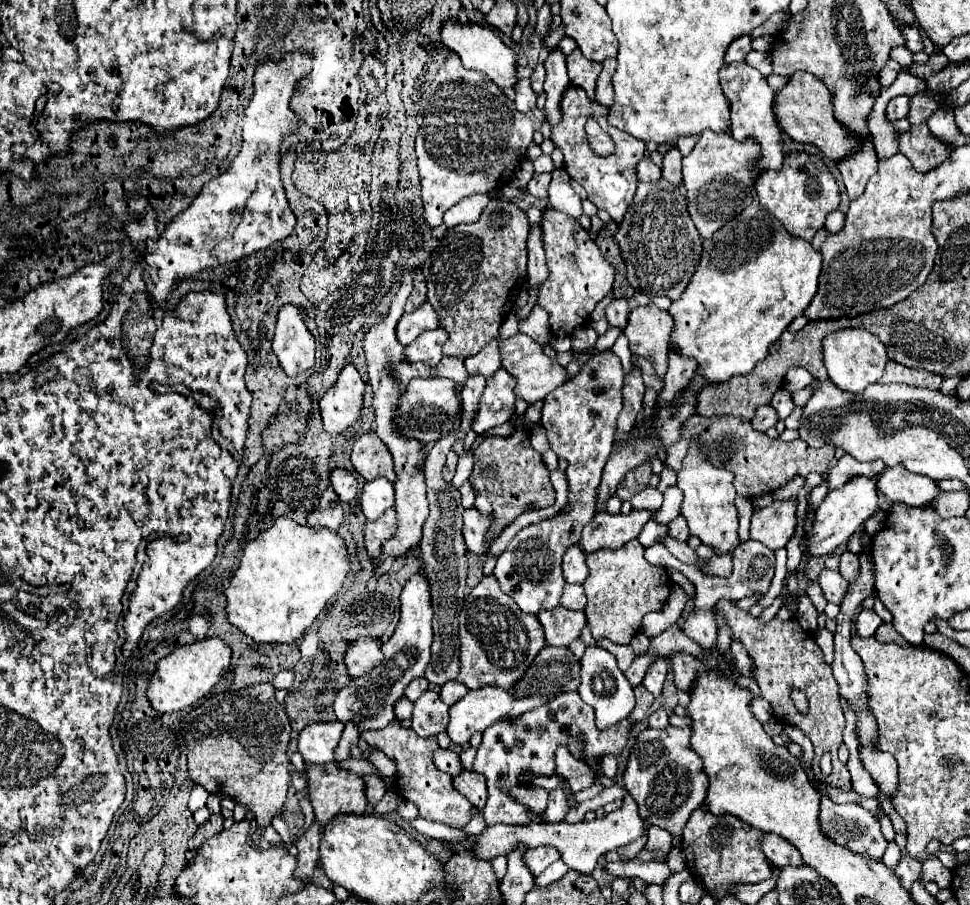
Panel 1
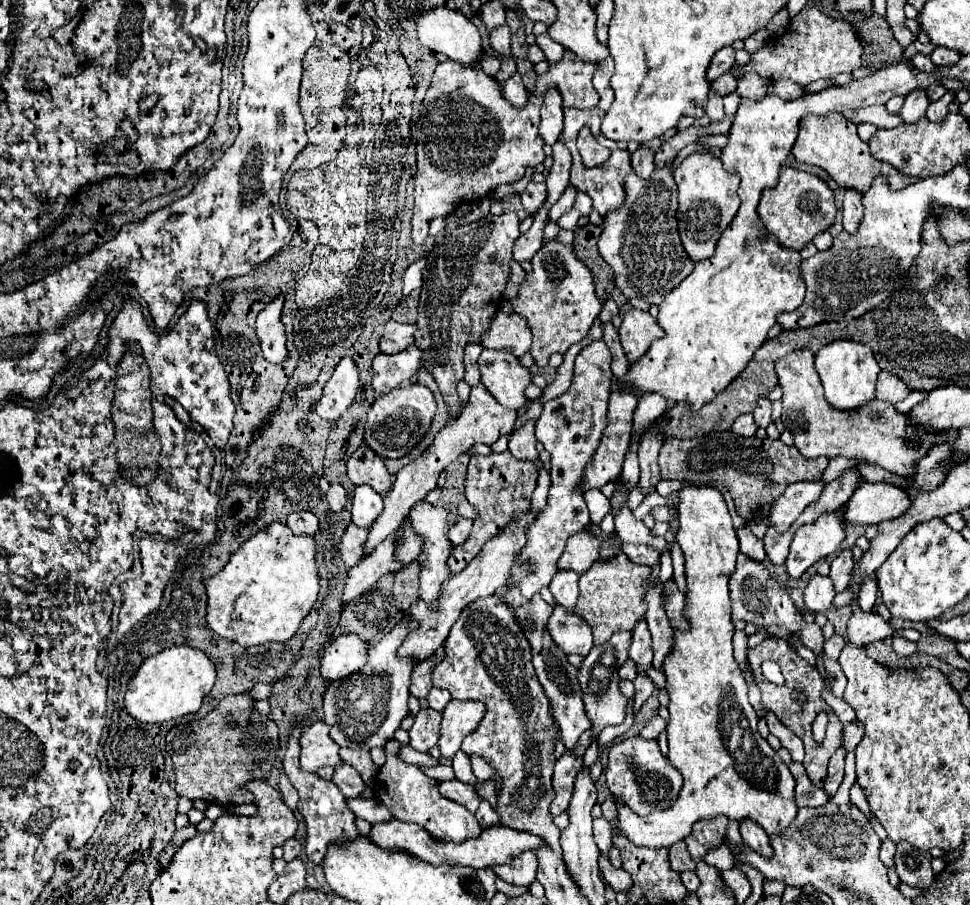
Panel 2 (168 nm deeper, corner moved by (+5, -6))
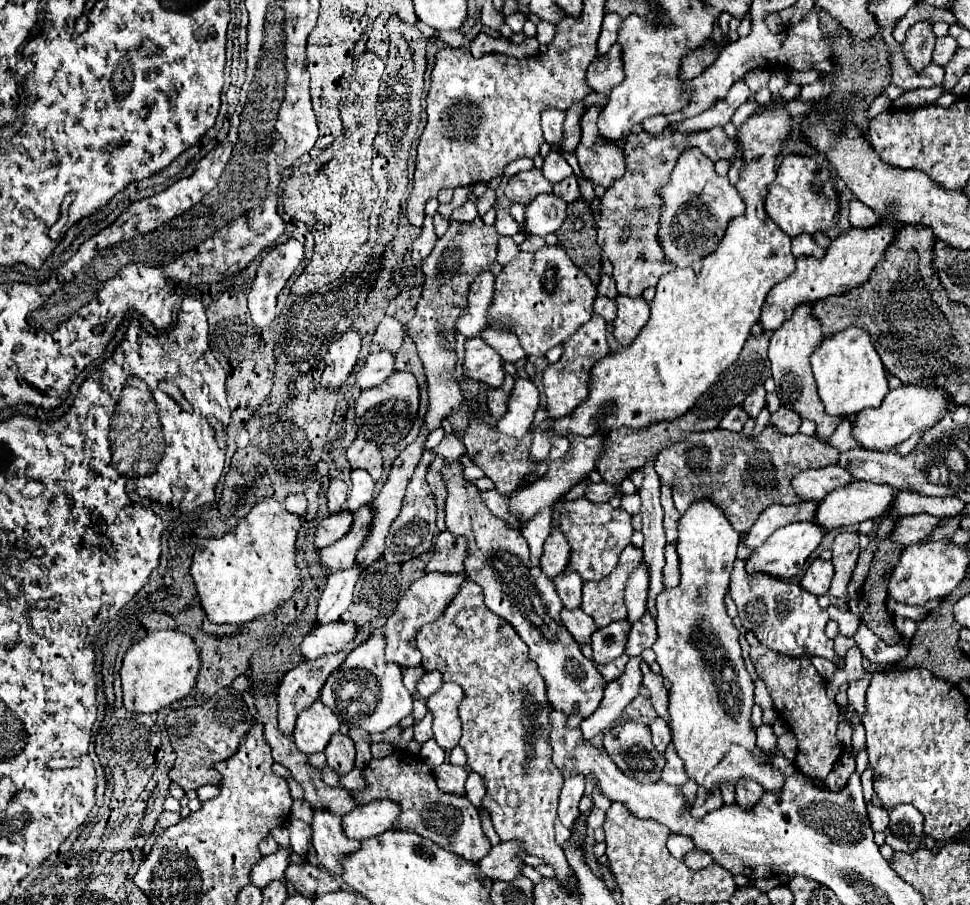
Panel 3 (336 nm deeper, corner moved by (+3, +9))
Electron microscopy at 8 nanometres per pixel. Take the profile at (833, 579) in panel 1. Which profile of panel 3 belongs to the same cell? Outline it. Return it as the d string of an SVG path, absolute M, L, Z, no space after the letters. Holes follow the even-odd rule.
M817 558L817 560L813 560L813 564L807 568L805 576L801 578L801 586L815 596L823 596L823 594L827 594L827 590L831 586L831 578L833 578L833 564Z

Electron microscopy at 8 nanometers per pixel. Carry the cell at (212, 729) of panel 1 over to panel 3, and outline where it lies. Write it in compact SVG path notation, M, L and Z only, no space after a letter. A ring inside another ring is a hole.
M221 688L213 698L199 706L171 710L165 718L165 726L175 748L177 760L169 778L183 790L193 790L203 784L219 784L221 774L215 770L217 762L231 758L239 744L245 740L249 728L253 728L253 716L247 710L243 696L233 688Z

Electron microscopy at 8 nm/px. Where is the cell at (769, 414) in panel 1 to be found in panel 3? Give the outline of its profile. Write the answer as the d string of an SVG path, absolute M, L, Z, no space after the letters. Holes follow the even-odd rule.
M733 406L731 412L721 420L721 428L727 428L727 430L735 430L735 432L741 432L743 430L743 424L747 422L747 412L741 408L741 406Z

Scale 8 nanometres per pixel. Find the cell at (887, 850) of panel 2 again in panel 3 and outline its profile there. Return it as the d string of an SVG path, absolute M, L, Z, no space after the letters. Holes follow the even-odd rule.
M867 806L867 812L869 812L869 820L871 820L873 830L883 832L887 828L887 824L889 824L887 812L881 806Z

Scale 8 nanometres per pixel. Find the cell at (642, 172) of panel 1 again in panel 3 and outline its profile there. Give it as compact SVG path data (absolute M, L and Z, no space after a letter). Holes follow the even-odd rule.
M651 116L649 120L643 120L641 126L649 134L659 134L659 132L663 132L667 128L667 120L665 120L665 116Z

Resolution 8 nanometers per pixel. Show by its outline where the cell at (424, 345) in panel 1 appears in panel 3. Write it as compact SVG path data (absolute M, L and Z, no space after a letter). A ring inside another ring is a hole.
M381 350L377 354L369 354L365 360L365 366L357 374L357 384L361 388L383 384L391 374L395 372L395 356L387 350Z

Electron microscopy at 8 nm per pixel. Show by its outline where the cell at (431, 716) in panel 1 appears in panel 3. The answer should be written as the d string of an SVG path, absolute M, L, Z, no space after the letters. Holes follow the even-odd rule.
M427 712L425 718L419 720L419 722L413 726L413 728L415 728L415 740L421 742L421 744L423 744L425 740L429 740L429 738L433 736L431 726L433 726L433 712Z

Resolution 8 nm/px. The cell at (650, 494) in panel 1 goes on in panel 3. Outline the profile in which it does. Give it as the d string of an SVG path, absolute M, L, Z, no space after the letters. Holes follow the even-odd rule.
M773 424L757 436L715 428L709 432L693 432L687 440L663 448L655 458L655 470L661 482L673 486L673 502L679 512L685 512L693 498L709 496L723 508L737 532L749 530L759 514L771 504L801 502L791 488L791 478L805 468L821 468L837 464L839 450L829 442L813 436L783 434Z

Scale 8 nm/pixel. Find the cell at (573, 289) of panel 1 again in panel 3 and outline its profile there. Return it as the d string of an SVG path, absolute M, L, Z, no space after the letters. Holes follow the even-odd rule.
M561 244L555 246L543 246L537 252L519 252L515 260L503 266L503 272L495 278L495 296L493 304L489 308L489 318L505 318L517 316L515 334L527 352L527 356L545 356L547 350L551 350L557 344L563 344L577 328L591 320L593 314L593 302L597 298L597 286L589 280L589 276L571 262L567 250Z

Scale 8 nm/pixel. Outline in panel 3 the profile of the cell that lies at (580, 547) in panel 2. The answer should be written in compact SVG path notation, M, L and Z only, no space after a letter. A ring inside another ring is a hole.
M553 532L553 536L549 536L545 540L543 546L543 556L541 556L541 568L543 572L553 578L557 576L571 560L571 546L569 540L565 538L563 532Z

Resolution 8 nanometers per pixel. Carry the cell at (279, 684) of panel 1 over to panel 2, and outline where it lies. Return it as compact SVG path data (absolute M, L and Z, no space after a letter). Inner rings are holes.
M257 683L251 691L249 691L251 699L253 701L259 701L259 699L267 699L271 695L271 683Z

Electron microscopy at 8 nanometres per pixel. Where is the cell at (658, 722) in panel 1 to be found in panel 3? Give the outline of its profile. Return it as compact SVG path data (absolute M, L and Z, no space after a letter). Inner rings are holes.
M655 716L655 720L649 724L649 730L651 730L651 734L653 734L653 744L655 744L657 750L663 754L665 748L669 746L669 742L671 742L671 732L669 732L667 722L665 722L661 716Z

